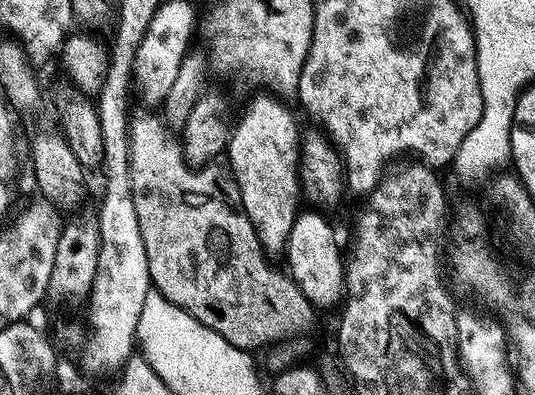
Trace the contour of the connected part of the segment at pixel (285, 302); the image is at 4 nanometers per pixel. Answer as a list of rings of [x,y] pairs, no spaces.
[[[140,113],[128,123],[130,187],[134,212],[138,214],[138,231],[142,231],[142,247],[146,247],[151,288],[239,349],[263,350],[274,341],[311,330],[308,328],[312,325],[312,302],[302,295],[287,272],[279,273],[268,262],[269,254],[260,246],[258,235],[242,209],[240,189],[231,172],[224,167],[219,169],[216,163],[193,167],[184,155],[181,138],[168,130],[169,122],[161,117],[156,113]]]

